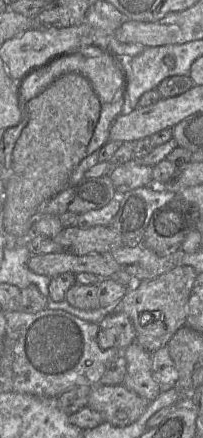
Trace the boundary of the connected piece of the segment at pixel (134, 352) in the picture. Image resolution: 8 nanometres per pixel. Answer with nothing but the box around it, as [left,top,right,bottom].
[123,342,161,402]

